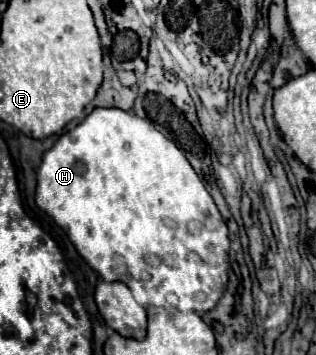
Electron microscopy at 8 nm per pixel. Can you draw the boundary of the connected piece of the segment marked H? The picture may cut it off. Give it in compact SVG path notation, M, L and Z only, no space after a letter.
M96 107L82 123L78 123L74 129L70 129L68 133L64 133L52 149L48 149L42 157L40 169L38 169L38 189L36 189L36 205L48 213L56 225L60 225L66 235L70 237L70 241L74 243L76 251L86 259L86 263L100 273L100 277L104 281L122 281L130 287L134 299L142 305L154 305L154 307L168 307L168 305L176 305L176 309L180 311L196 311L196 313L206 313L210 309L214 309L214 305L218 303L218 299L222 297L226 283L228 283L228 227L226 221L222 219L214 199L210 197L210 193L206 191L202 179L196 175L196 171L192 169L192 165L188 163L188 159L184 157L184 153L176 147L174 141L166 139L158 129L154 129L154 125L150 121L144 121L140 117L136 117L130 111L122 111L116 107Z

